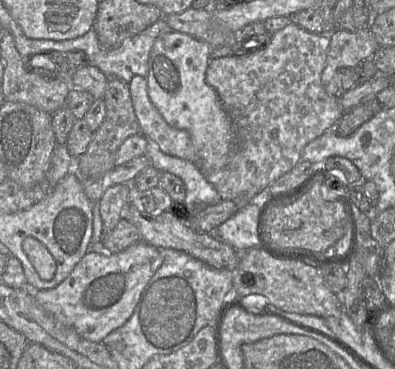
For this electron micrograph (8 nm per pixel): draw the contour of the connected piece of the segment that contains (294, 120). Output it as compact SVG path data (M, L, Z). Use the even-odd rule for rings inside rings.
M291 22L273 33L270 44L263 50L250 55L233 55L209 61L206 82L218 94L230 116L234 131L232 151L222 168L211 168L197 154L189 133L176 129L165 121L149 98L147 79L136 75L130 81L129 89L140 124L140 134L155 141L163 153L194 163L222 200L262 200L268 194L268 187L302 160L304 147L326 131L332 130L345 113L340 98L329 95L321 82L329 46L330 35L314 34Z

